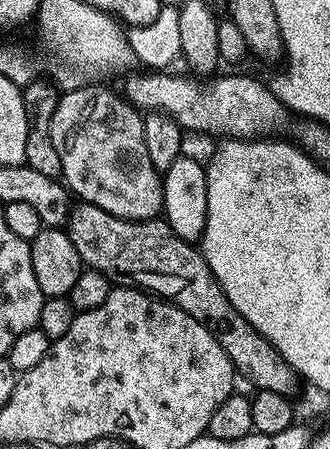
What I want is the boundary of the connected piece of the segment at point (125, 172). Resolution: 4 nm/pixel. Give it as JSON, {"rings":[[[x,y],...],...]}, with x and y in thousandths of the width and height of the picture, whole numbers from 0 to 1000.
{"rings":[[[255,192],[224,194],[221,205],[209,205],[182,216],[173,227],[167,254],[148,265],[152,321],[167,325],[167,334],[185,347],[185,392],[203,412],[206,425],[224,439],[242,441],[261,454],[300,459],[318,472],[333,472],[367,490],[458,490],[485,483],[494,472],[494,392],[458,361],[458,343],[445,343],[445,316],[433,316],[433,258],[418,243],[391,229],[388,220],[352,214],[324,192]]]}

